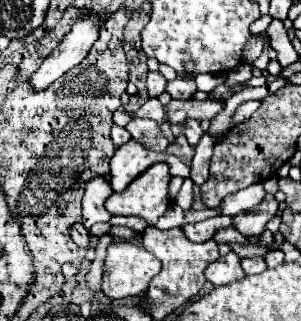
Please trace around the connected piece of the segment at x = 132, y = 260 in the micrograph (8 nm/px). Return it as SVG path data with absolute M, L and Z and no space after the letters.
M113 241L107 247L105 255L105 267L103 267L103 283L101 289L111 299L123 299L123 297L137 297L143 295L149 287L149 281L161 271L161 263L155 255L145 251L143 247L131 243L131 241Z

